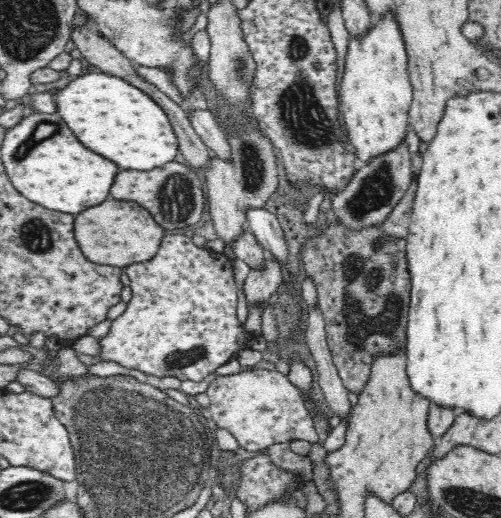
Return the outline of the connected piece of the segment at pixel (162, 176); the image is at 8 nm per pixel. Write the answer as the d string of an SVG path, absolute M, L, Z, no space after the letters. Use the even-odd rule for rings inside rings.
M169 162L157 170L137 172L137 170L121 170L117 174L117 182L113 182L111 196L117 200L133 200L147 208L155 222L163 229L185 228L201 220L203 214L203 188L199 178L191 172L192 168L185 167L182 163Z

